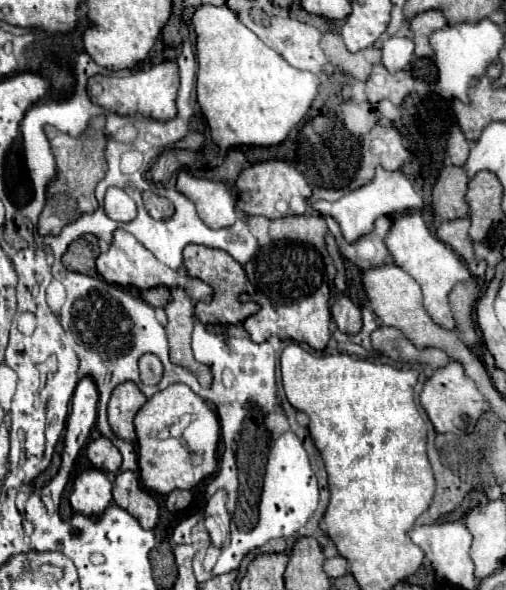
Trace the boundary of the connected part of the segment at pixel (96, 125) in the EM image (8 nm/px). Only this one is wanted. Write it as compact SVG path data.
M103 114L93 116L89 120L87 130L77 138L59 132L53 126L45 126L45 136L51 144L51 152L53 152L55 164L57 164L57 176L47 186L45 208L43 208L43 212L39 216L39 224L37 224L39 236L57 236L61 232L61 228L75 222L81 214L93 212L97 208L95 184L107 172L107 162L105 162L105 154L103 154L107 140L105 140L103 130L105 130L105 116Z

